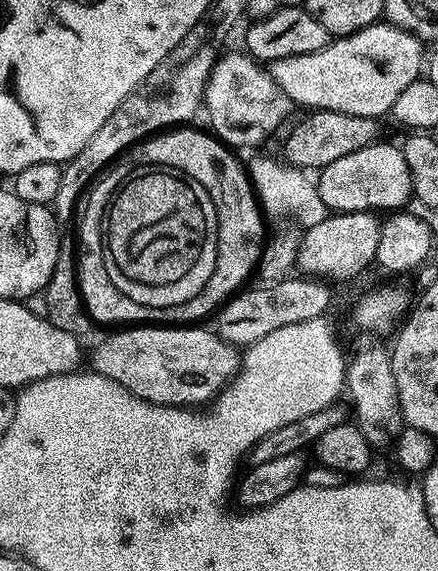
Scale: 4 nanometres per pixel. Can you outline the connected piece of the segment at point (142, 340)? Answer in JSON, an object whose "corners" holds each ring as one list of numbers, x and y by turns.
{"corners":[[147,323,142,327,123,327,112,337,107,337,95,350,90,350,90,368,103,377,121,383,133,395,158,405,177,405,180,407,203,407,215,400,232,381,241,368,241,353,236,346,230,345,219,337,218,332,205,327,160,327]]}

